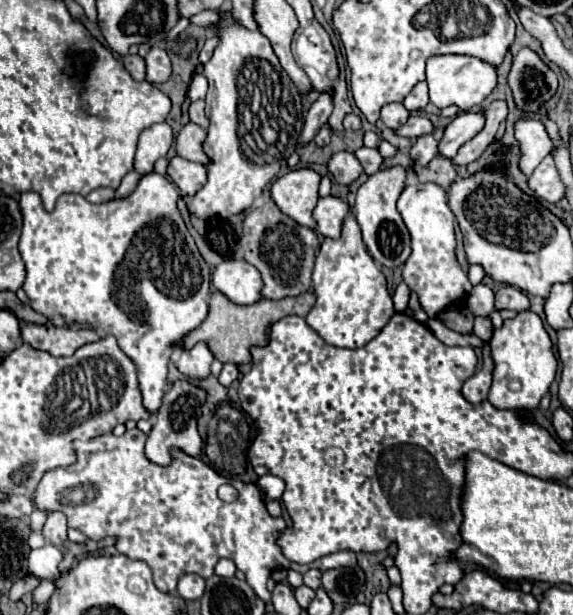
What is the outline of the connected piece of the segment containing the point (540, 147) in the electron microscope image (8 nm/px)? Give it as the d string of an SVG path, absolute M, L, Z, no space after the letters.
M521 118L515 124L515 136L519 140L521 146L521 160L519 160L519 168L529 176L539 162L553 152L553 140L547 134L547 128L541 120L537 118Z

